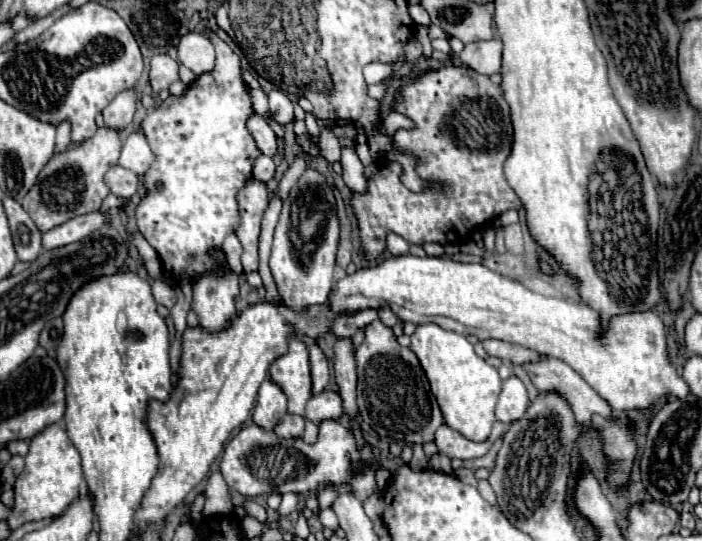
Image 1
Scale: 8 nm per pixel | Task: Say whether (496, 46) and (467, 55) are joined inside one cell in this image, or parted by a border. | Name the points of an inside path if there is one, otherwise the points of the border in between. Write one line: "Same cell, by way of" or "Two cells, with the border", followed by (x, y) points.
Same cell, by way of (482, 58)

